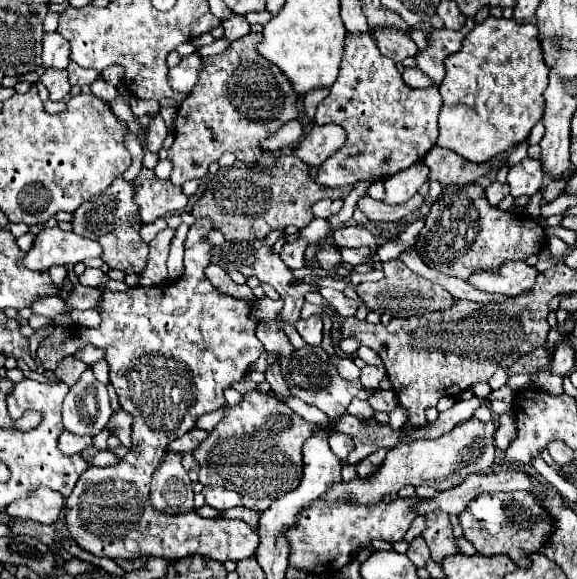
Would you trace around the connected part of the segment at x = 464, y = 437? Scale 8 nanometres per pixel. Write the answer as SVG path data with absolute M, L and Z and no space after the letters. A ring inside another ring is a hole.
M467 419L461 425L457 425L451 433L439 437L439 439L419 439L413 443L397 445L387 453L385 463L371 479L355 479L349 483L337 483L327 493L327 501L357 501L357 503L379 503L379 499L387 493L397 493L405 485L429 485L437 491L451 489L461 483L461 479L469 473L487 473L491 471L495 459L493 459L493 439L495 439L495 425L483 423L479 419Z

